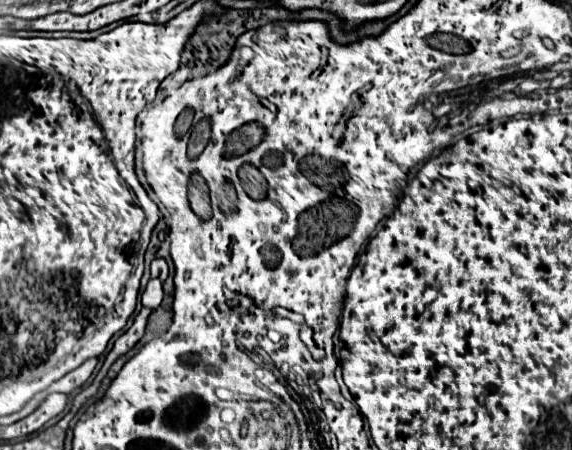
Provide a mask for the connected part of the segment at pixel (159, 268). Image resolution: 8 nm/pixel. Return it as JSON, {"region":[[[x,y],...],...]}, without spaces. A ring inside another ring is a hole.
{"region":[[[155,258],[151,262],[151,278],[159,278],[159,280],[165,280],[169,274],[169,266],[165,262],[165,258]]]}

